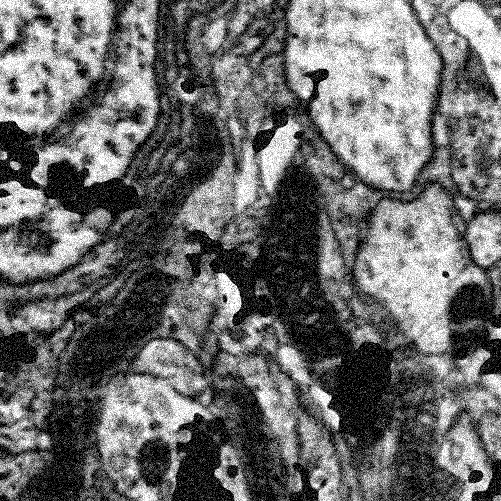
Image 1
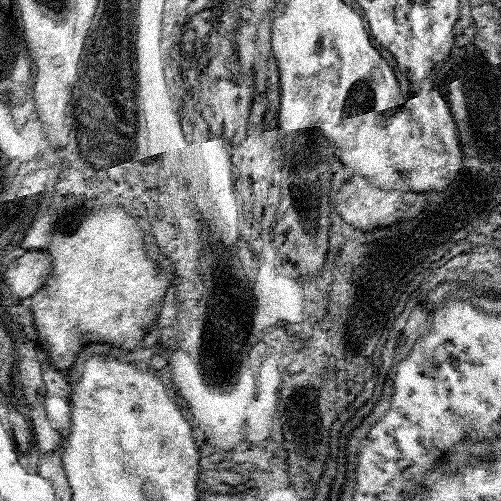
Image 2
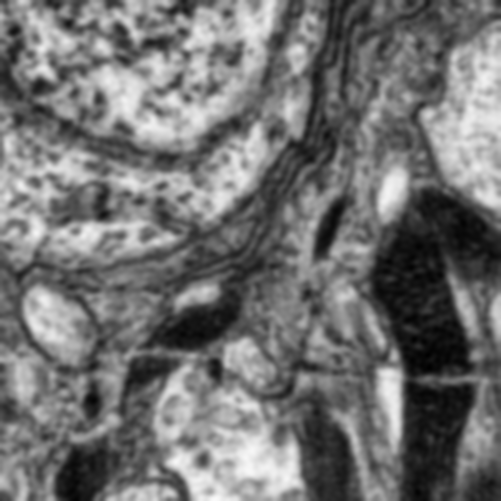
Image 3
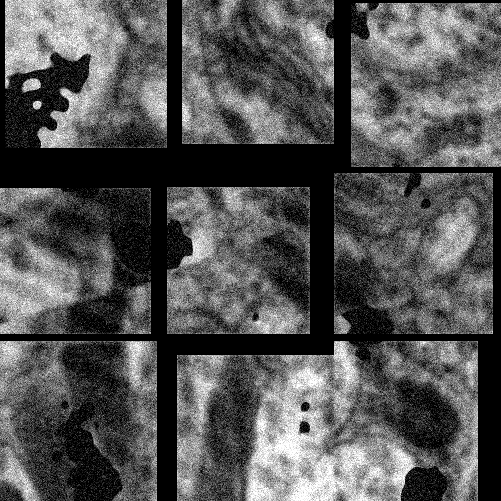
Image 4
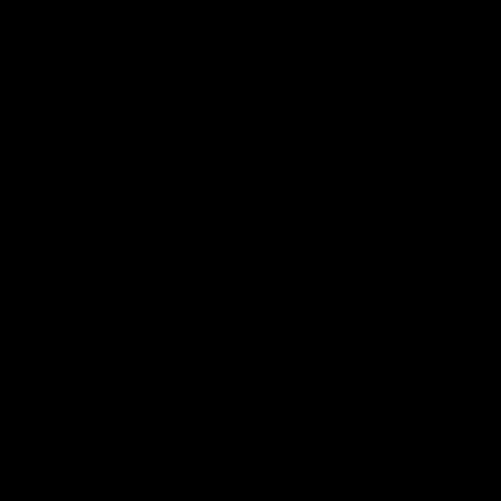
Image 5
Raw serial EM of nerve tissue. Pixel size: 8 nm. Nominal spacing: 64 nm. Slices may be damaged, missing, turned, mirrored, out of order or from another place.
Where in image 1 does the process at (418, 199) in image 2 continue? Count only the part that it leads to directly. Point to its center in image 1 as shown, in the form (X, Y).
(164, 358)

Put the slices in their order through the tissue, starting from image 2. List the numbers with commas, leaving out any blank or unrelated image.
2, 1, 4, 3

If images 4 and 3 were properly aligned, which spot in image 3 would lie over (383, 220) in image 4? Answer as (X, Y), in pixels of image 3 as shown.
(145, 274)

